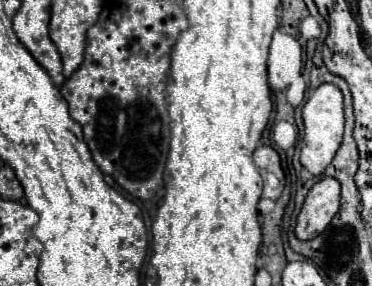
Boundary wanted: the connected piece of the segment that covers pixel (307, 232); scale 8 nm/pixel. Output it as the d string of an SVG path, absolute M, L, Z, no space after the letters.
M323 178L309 190L297 216L295 234L299 240L311 240L327 228L339 210L339 192L341 186L335 178Z

